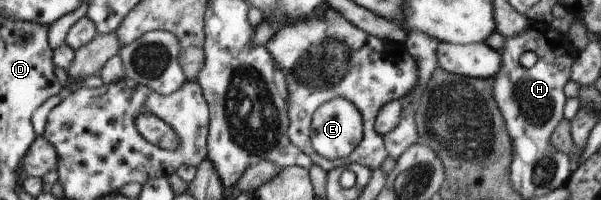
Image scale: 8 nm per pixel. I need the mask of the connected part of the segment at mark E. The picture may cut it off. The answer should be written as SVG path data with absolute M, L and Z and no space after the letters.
M332 98L317 107L310 122L310 144L324 159L351 154L362 141L362 115L348 99Z

